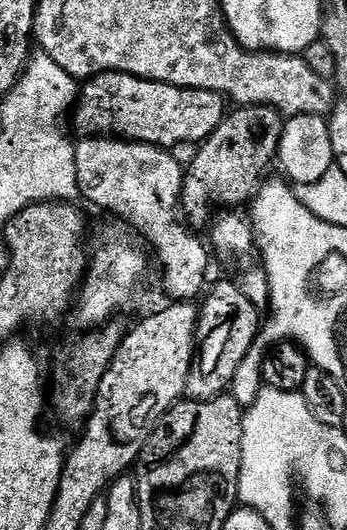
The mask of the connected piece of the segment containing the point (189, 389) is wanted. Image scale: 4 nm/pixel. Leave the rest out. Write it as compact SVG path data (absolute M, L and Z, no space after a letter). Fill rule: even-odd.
M222 280L205 293L205 298L198 313L196 359L186 383L186 396L199 402L214 400L229 389L240 362L244 362L248 350L254 348L260 331L260 310L248 300L237 283L229 284Z

